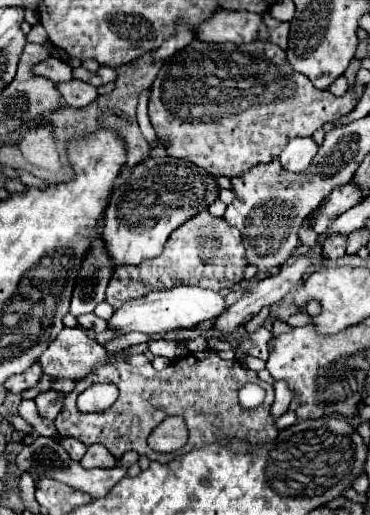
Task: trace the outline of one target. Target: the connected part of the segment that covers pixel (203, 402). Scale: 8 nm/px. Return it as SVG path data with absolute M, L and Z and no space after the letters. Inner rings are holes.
M203 350L197 354L189 354L185 358L173 360L165 370L153 370L149 358L145 354L133 354L129 360L113 356L107 364L99 366L85 378L75 382L73 392L69 392L63 400L63 410L55 418L55 428L59 436L71 436L81 440L85 446L103 444L117 460L121 454L135 450L145 454L149 460L167 464L181 454L187 454L195 448L203 448L205 444L221 442L225 438L239 438L247 440L251 446L261 446L277 438L275 420L269 414L269 406L273 404L273 386L259 380L257 372L245 368L239 360L221 360L217 352ZM111 382L119 388L119 398L111 404L111 408L101 412L79 412L77 410L77 396L93 384ZM245 384L259 384L265 390L265 400L257 408L243 408L239 404L237 392ZM167 416L181 416L189 424L189 442L177 454L159 454L147 446L147 436L151 430ZM217 418L219 422L211 422Z

